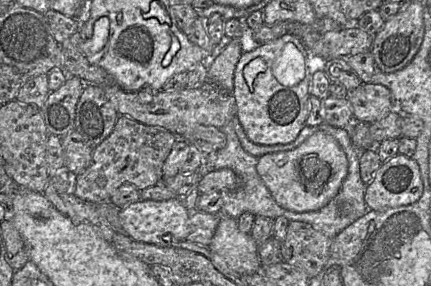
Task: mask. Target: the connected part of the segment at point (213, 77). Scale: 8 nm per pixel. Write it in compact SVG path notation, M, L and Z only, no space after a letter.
M235 36L230 44L216 58L208 63L208 81L227 93L234 91L234 74L237 63L243 53L239 36Z

